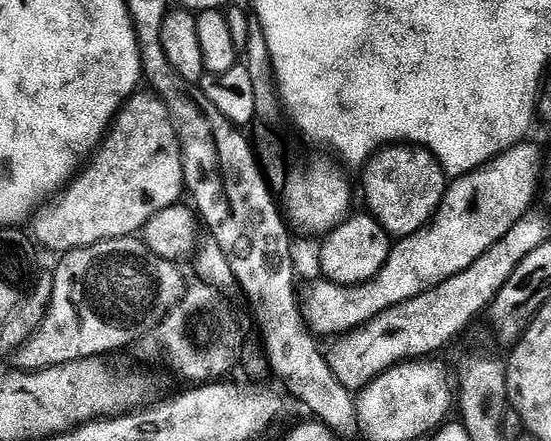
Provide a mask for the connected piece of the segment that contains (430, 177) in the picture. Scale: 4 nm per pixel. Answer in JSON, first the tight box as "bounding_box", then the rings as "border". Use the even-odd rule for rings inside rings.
{"bounding_box":[362,144,448,240],"border":[[[390,144],[378,151],[365,163],[362,174],[362,190],[366,193],[365,209],[386,229],[391,239],[399,240],[412,236],[418,229],[429,224],[440,208],[442,197],[446,195],[448,175],[441,164],[427,150],[409,144]]]}

